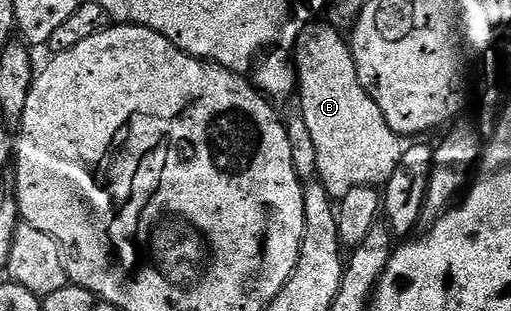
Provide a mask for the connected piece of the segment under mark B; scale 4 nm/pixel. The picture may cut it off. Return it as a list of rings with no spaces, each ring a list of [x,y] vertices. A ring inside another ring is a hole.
[[[330,24],[304,25],[295,39],[293,61],[301,117],[317,148],[317,181],[333,200],[345,197],[353,188],[382,187],[393,176],[405,142],[385,124],[381,108],[361,88],[348,39]]]

